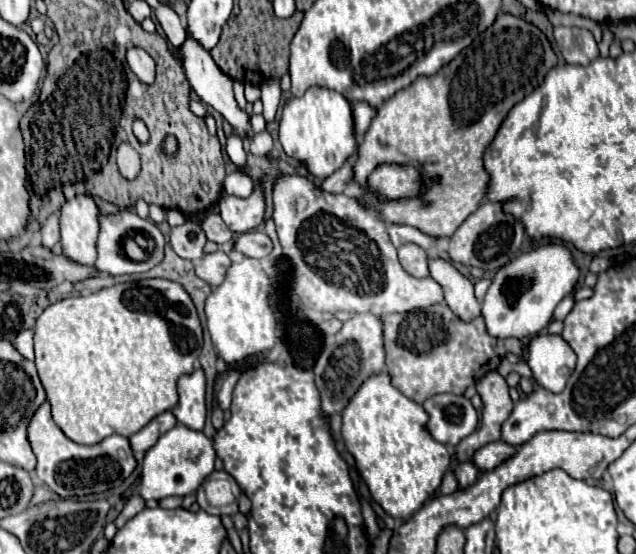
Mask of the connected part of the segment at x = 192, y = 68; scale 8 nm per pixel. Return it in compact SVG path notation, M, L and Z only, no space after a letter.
M186 34L186 40L182 42L182 46L178 48L178 58L182 62L182 68L186 72L186 78L192 86L192 90L198 94L198 98L206 104L210 104L212 108L216 108L234 128L234 134L244 138L244 136L252 136L252 130L250 130L250 118L244 110L240 110L236 106L236 100L234 100L234 92L232 92L232 78L228 78L218 66L216 62L212 60L210 52L206 52L204 48L200 48L200 44L196 44L196 40L192 40L192 36Z

